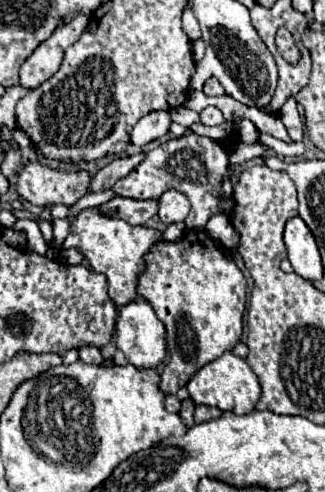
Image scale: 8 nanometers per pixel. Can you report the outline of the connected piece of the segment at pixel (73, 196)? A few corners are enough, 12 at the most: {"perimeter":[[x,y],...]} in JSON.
{"perimeter":[[28,162],[16,192],[34,206],[70,208],[90,192],[88,170]]}

